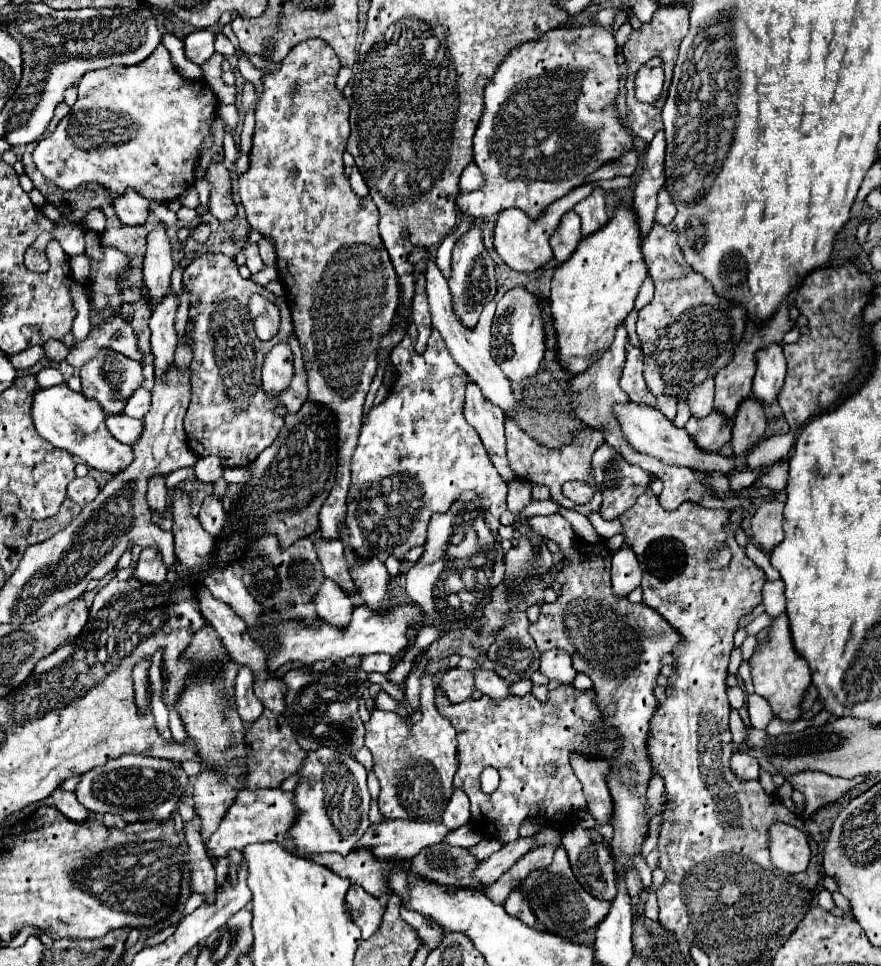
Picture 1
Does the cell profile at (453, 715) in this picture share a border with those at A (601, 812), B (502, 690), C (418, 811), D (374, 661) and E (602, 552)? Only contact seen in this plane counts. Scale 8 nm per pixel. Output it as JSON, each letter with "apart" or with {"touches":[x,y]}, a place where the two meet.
{"A":{"touches":[576,775]},"B":{"touches":[496,698]},"C":{"touches":[455,735]},"D":"apart","E":{"touches":[609,724]}}

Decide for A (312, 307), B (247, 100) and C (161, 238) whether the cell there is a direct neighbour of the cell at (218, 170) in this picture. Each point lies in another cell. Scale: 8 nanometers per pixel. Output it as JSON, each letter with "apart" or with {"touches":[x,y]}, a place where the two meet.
{"A":{"touches":[234,189]},"B":"apart","C":"apart"}

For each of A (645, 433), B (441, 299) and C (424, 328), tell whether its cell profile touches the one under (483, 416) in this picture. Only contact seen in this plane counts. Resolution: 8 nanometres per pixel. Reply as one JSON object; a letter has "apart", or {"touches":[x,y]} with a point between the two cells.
{"A":"apart","B":{"touches":[484,395]},"C":"apart"}

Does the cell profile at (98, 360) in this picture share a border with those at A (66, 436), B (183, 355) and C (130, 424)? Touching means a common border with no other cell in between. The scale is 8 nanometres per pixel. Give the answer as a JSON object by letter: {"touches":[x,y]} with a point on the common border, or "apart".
{"A":{"touches":[94,399]},"B":"apart","C":{"touches":[113,412]}}

